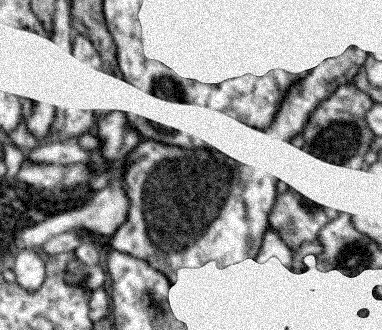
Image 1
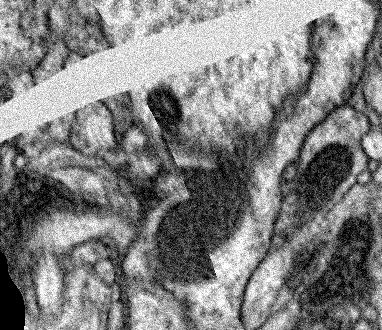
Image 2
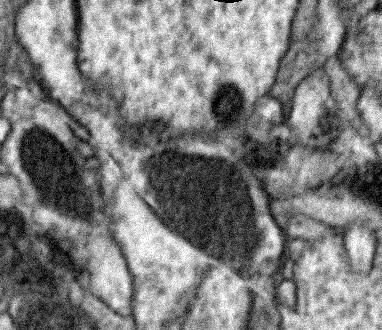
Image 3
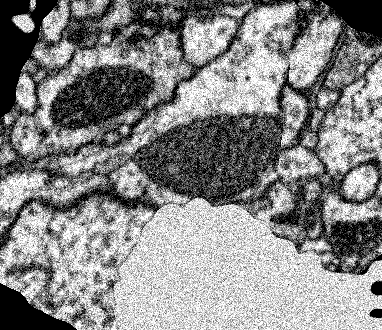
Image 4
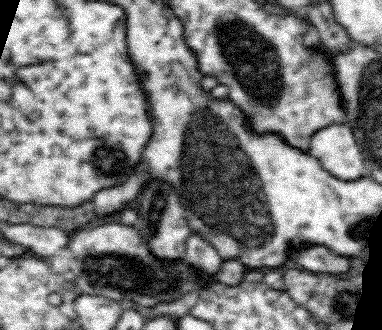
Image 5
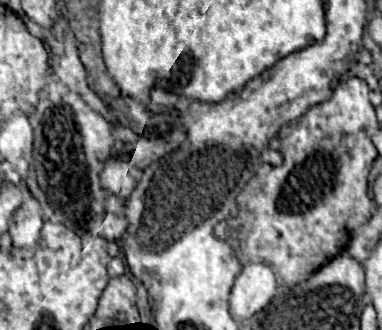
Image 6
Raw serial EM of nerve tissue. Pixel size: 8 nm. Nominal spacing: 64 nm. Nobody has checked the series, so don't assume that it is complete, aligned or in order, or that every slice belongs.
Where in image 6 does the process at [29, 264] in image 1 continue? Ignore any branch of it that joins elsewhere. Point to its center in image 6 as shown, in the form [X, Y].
[24, 231]

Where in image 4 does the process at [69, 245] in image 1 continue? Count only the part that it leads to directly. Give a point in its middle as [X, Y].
[299, 160]

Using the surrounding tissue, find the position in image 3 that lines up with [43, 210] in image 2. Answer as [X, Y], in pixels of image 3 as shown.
[358, 200]

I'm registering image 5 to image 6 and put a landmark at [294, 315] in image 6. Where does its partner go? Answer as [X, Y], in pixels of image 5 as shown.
[375, 124]

